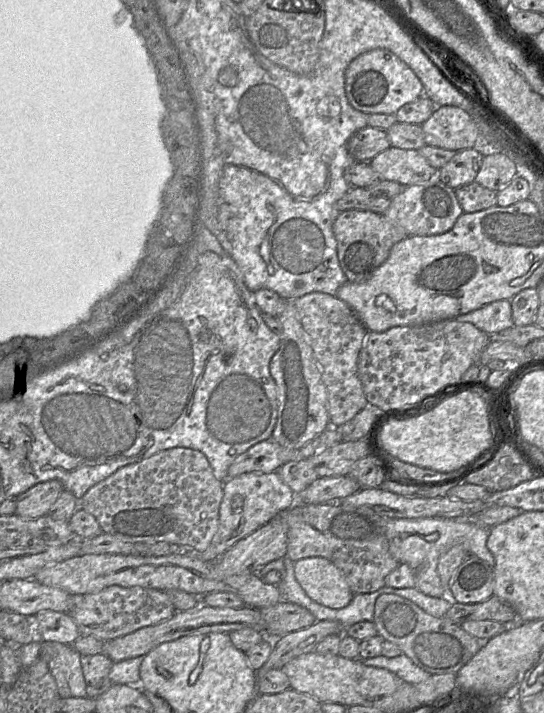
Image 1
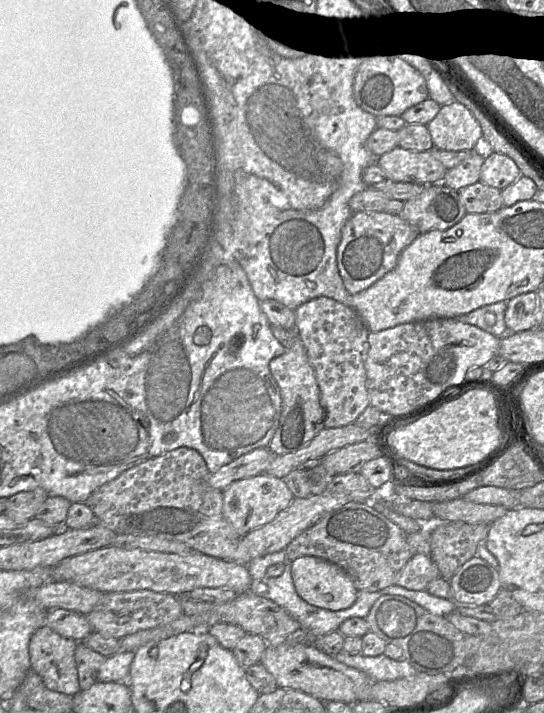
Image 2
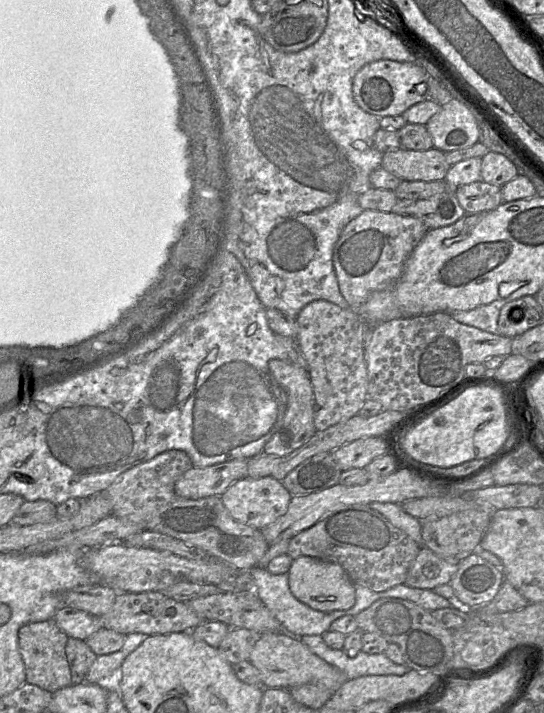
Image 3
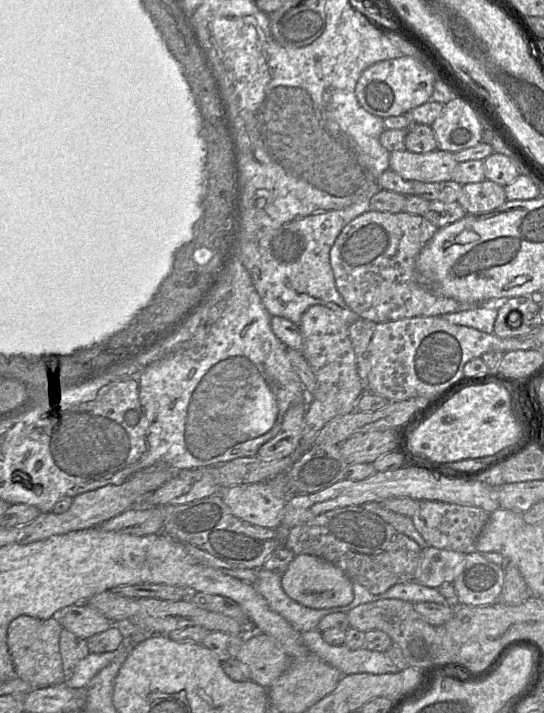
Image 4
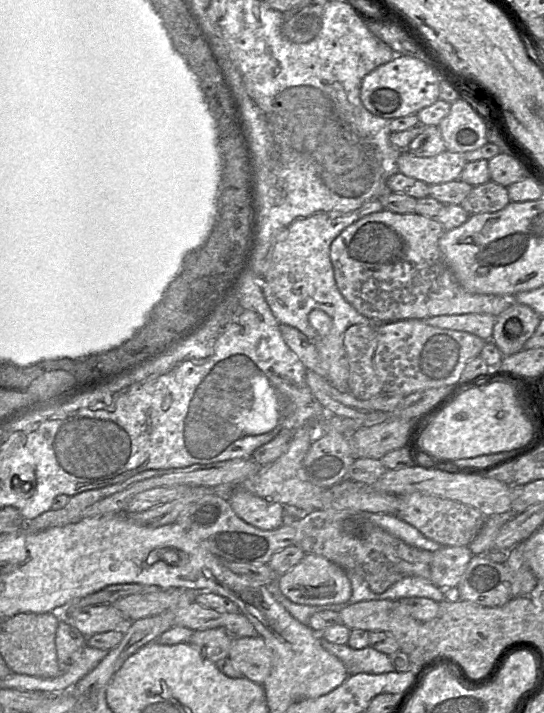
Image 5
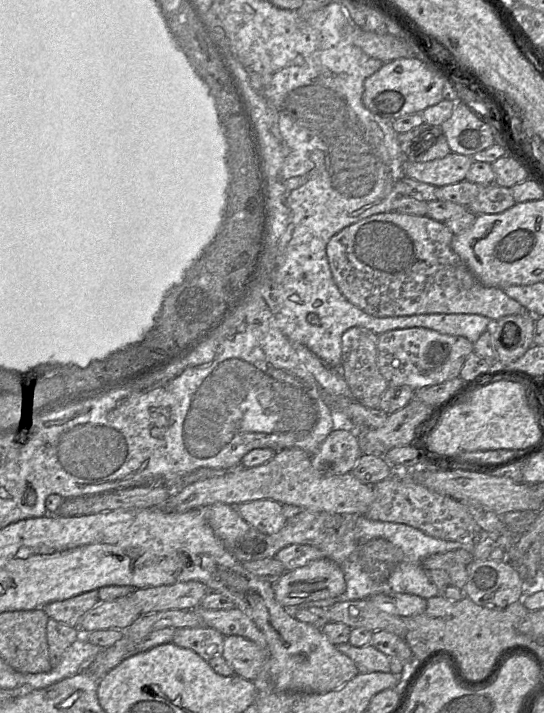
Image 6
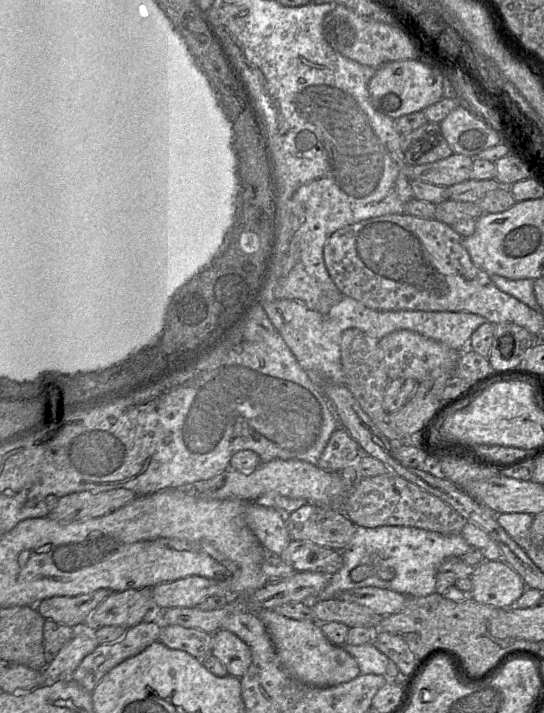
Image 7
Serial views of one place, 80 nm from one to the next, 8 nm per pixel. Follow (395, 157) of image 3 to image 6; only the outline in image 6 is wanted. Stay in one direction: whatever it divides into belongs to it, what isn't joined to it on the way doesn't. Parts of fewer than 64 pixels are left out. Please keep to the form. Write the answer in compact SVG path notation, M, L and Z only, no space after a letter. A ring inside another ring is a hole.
M451 152L443 158L424 163L405 160L403 171L406 177L434 187L443 187L464 181L474 161L472 156Z

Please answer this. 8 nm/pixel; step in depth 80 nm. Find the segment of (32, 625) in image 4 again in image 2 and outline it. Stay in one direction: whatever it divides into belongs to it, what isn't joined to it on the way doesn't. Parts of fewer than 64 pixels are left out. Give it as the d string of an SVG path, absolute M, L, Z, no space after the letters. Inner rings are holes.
M47 625L39 627L29 641L30 669L54 692L76 695L81 691L75 648L77 642L63 637Z

